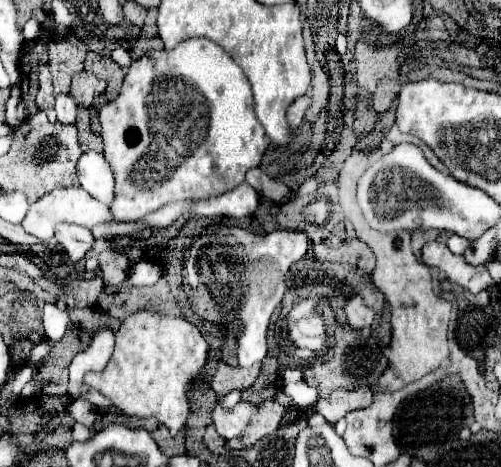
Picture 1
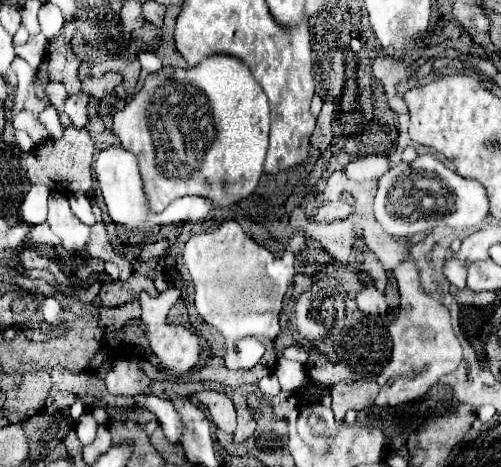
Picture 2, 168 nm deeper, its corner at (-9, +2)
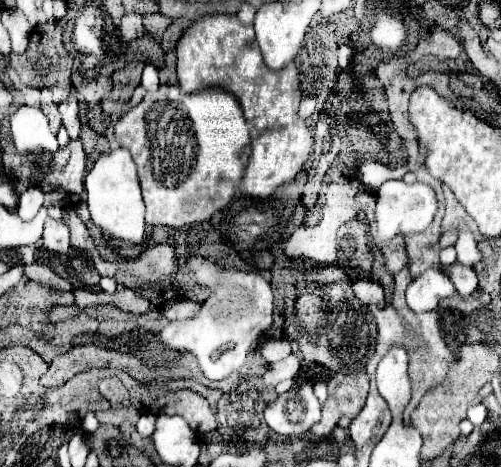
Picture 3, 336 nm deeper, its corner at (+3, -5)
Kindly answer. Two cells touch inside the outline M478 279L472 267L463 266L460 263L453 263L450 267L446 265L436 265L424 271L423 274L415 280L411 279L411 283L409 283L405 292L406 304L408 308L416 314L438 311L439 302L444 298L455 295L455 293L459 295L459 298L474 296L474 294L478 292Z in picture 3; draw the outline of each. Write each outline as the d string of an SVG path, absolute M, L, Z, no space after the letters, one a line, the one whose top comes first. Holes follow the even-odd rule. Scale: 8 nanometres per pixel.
M453 263L448 267L448 271L449 278L452 280L453 286L456 287L456 294L459 295L459 298L471 297L478 292L477 287L479 286L479 278L477 278L474 268L463 266L460 263Z
M436 265L424 271L421 276L411 283L405 292L405 300L408 308L416 314L430 311L438 311L439 302L457 293L449 278L449 271L446 265Z

